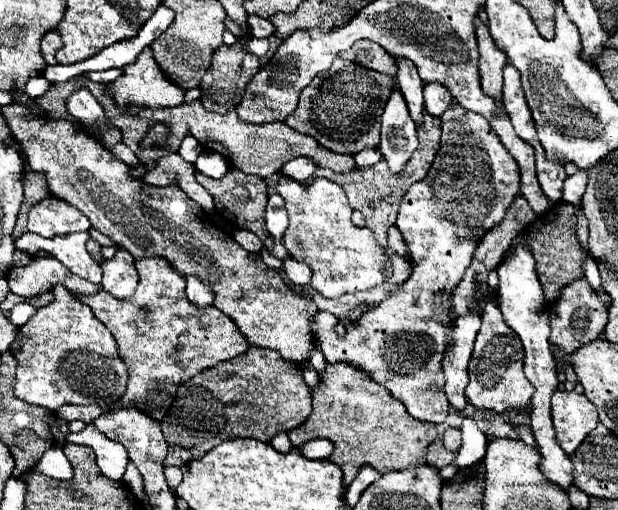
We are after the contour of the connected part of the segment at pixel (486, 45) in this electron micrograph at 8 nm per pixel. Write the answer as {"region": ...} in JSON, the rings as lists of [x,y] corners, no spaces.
{"region":[[[480,19],[476,21],[476,37],[478,37],[478,51],[480,51],[478,71],[480,71],[482,91],[492,99],[502,101],[502,85],[504,85],[502,83],[502,67],[508,59],[502,51],[498,51],[494,47],[488,27]]]}

